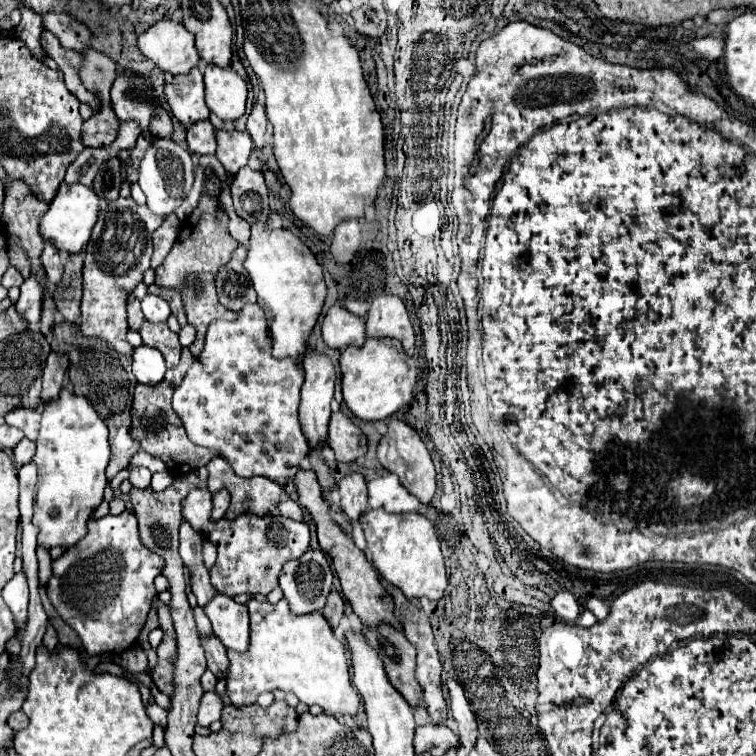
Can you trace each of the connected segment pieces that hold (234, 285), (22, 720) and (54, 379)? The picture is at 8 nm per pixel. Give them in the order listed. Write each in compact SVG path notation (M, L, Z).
M239 247L229 265L225 265L217 275L219 301L231 311L241 311L247 303L255 303L257 299L253 285L249 283L249 273L243 267L245 255L247 249Z
M15 711L15 713L9 715L7 723L9 723L9 727L11 727L13 731L21 731L21 729L25 729L25 727L29 725L29 717L27 717L23 711Z
M51 353L49 359L47 359L47 365L43 369L43 391L41 391L43 403L49 403L49 401L57 399L57 395L59 395L59 391L63 387L65 371L67 371L65 355Z

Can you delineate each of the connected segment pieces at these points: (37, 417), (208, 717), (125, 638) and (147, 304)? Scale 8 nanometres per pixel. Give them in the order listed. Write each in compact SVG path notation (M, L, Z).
M15 407L13 411L5 413L5 423L19 427L27 439L35 441L37 433L39 433L39 421L41 421L41 413L27 409L27 407Z
M215 691L205 693L201 699L199 713L197 713L197 723L203 727L209 727L213 721L219 721L221 709L223 709L223 699Z
M131 511L91 519L87 529L87 535L75 547L53 561L47 595L63 621L79 633L87 655L107 651L121 655L139 639L151 603L157 597L153 579L161 573L165 561L141 545L137 519Z
M147 295L141 301L141 309L143 309L145 319L151 321L151 323L165 323L171 315L171 309L169 309L167 301L157 297L157 295Z

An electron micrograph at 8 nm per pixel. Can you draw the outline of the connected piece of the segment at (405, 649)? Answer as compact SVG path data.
M389 625L365 629L365 637L371 647L381 655L391 685L411 703L411 707L417 707L417 703L421 703L423 691L415 677L413 645L405 639L401 631Z

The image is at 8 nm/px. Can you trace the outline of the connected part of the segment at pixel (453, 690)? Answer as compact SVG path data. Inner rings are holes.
M447 681L447 689L449 689L449 695L451 695L451 713L457 721L457 735L459 735L459 741L463 745L465 751L471 751L475 747L475 741L477 741L477 721L475 721L475 715L463 695L463 689L459 683L455 681Z

